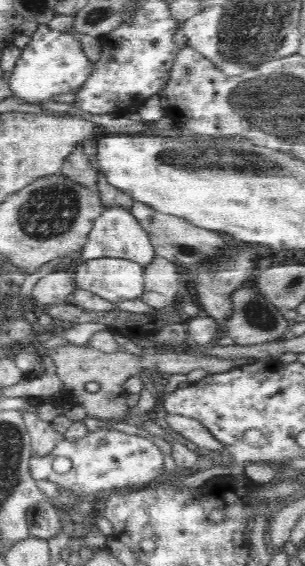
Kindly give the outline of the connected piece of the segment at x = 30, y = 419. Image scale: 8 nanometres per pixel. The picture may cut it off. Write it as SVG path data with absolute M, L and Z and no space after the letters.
M30 397L28 399L30 407L20 410L23 411L23 421L31 438L33 457L50 455L58 443L65 439L64 435L57 434L52 429L52 423L46 423L36 416L34 407L38 401L38 397Z

